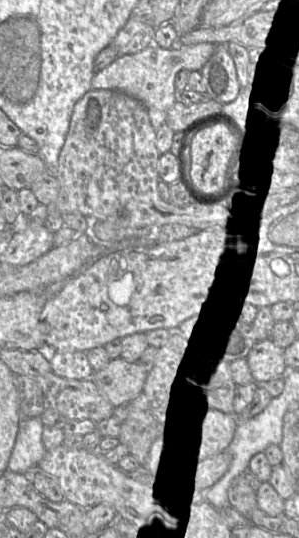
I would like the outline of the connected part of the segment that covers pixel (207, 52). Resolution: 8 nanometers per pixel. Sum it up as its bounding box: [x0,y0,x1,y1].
[92,43,216,130]

